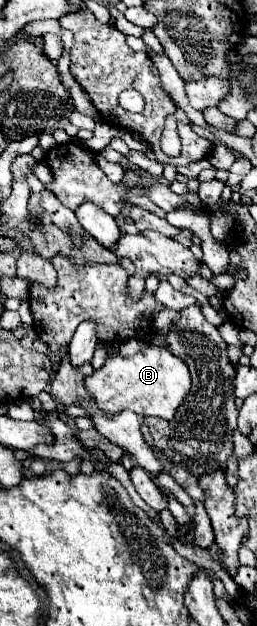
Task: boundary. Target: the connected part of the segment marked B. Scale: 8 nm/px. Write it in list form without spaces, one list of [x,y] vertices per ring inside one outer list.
[[[146,345],[132,357],[112,353],[104,365],[84,379],[86,389],[98,407],[106,413],[118,413],[130,409],[138,415],[154,415],[162,419],[174,419],[174,413],[186,393],[190,391],[190,371],[182,359],[172,355],[166,347]]]

